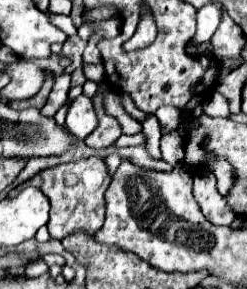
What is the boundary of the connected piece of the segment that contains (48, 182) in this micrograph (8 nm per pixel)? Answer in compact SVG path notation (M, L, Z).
M89 157L89 159L75 161L75 163L63 163L63 165L45 169L23 185L25 187L35 185L49 197L51 207L53 207L53 221L47 223L51 239L65 239L67 235L75 231L83 231L87 235L95 235L99 231L99 227L103 225L103 217L105 217L103 195L109 183L111 183L111 177L107 173L105 161L99 157Z

